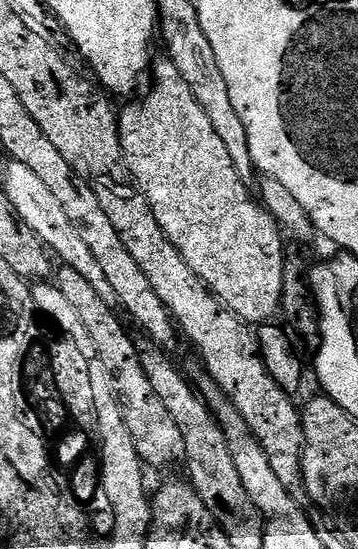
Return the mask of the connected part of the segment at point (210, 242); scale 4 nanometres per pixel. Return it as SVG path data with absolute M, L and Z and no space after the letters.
M166 56L160 58L160 62L158 59L153 66L155 83L152 84L151 91L140 102L129 103L123 111L120 109L117 114L119 119L119 139L123 149L123 160L127 163L127 171L135 179L135 185L138 186L140 192L147 197L147 202L151 205L152 212L157 216L157 224L161 224L165 236L177 248L177 252L181 252L185 264L189 264L189 268L193 268L196 276L215 293L215 297L245 323L270 323L274 319L271 317L280 313L284 235L281 233L274 216L256 201L253 194L253 199L251 199L251 194L247 191L250 190L248 183L243 182L237 172L237 168L233 168L233 160L229 157L229 151L225 149L225 143L218 138L217 132L213 129L213 123L209 121L209 116L205 116L205 108L201 108L201 104L197 104L197 96L193 96L193 92L189 92L189 84L185 84L185 79L181 77L181 72L177 72L177 64L173 64L170 58Z

